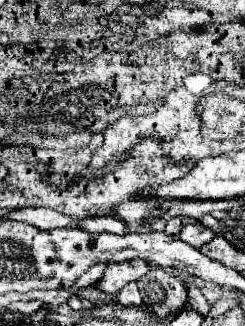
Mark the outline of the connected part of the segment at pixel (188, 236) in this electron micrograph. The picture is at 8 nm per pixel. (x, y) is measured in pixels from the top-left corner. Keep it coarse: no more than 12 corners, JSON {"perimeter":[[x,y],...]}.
{"perimeter":[[201,223],[185,225],[179,239],[195,249],[215,233]]}

